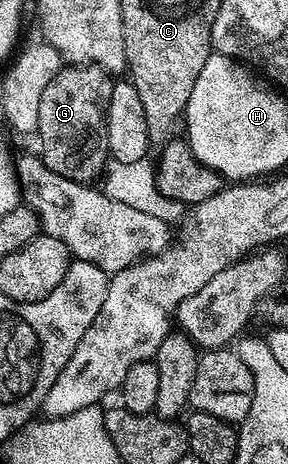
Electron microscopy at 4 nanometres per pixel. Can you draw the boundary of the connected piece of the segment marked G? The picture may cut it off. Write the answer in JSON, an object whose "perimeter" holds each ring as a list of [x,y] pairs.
{"perimeter":[[[65,65],[51,78],[39,98],[38,127],[36,138],[41,138],[39,158],[55,173],[73,179],[76,183],[92,184],[93,178],[106,169],[107,148],[105,145],[105,106],[109,104],[114,80],[110,72],[92,65]]]}

